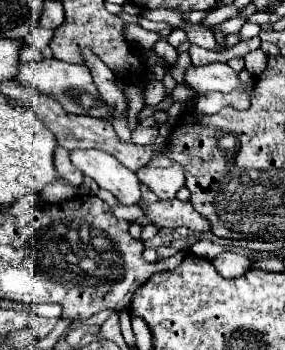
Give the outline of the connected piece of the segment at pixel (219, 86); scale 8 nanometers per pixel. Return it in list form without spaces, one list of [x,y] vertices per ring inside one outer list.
[[[211,63],[205,67],[189,67],[185,71],[185,83],[191,85],[197,93],[207,93],[207,91],[221,91],[221,93],[231,93],[237,87],[245,87],[245,93],[253,93],[253,81],[241,83],[239,73],[231,69],[227,63]]]

